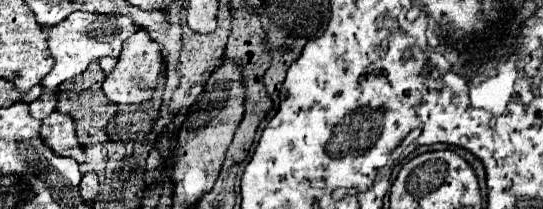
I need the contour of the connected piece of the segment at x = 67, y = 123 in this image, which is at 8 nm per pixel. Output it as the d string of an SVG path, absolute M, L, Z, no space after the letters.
M52 112L52 116L42 120L40 132L42 140L48 144L48 148L52 148L52 152L74 158L78 164L84 162L84 148L76 138L76 126L70 114Z

